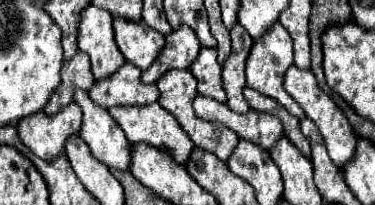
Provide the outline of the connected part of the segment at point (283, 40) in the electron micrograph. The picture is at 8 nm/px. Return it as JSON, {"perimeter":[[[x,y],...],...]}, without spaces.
{"perimeter":[[[275,22],[273,26],[269,26],[269,28],[265,30],[265,34],[263,34],[261,38],[253,40],[251,52],[249,52],[249,56],[247,56],[247,70],[245,70],[245,74],[247,74],[247,86],[259,90],[261,94],[265,94],[265,96],[269,96],[269,98],[273,98],[273,100],[277,100],[281,106],[285,106],[285,108],[287,108],[291,114],[295,114],[297,118],[303,118],[305,114],[303,114],[301,106],[299,106],[299,104],[285,92],[285,88],[283,88],[283,74],[285,74],[285,70],[287,70],[291,64],[293,64],[293,42],[291,42],[291,36],[289,36],[289,32],[281,26],[281,22]]]}

